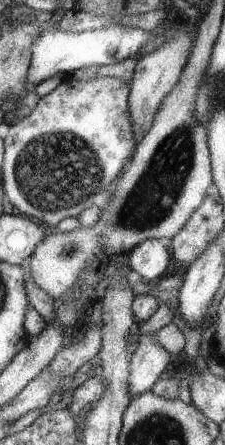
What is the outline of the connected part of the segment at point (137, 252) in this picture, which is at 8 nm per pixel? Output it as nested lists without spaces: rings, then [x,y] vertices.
[[[148,239],[131,250],[129,254],[130,270],[135,277],[143,278],[155,283],[172,262],[172,253],[169,243],[163,239]]]

